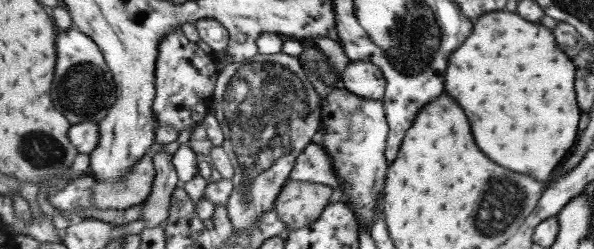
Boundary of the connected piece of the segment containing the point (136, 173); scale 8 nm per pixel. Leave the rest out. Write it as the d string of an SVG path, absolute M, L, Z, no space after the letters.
M150 153L132 169L128 180L120 180L110 184L96 180L92 193L96 208L105 210L125 210L142 204L152 193L152 186L156 180L156 166Z

